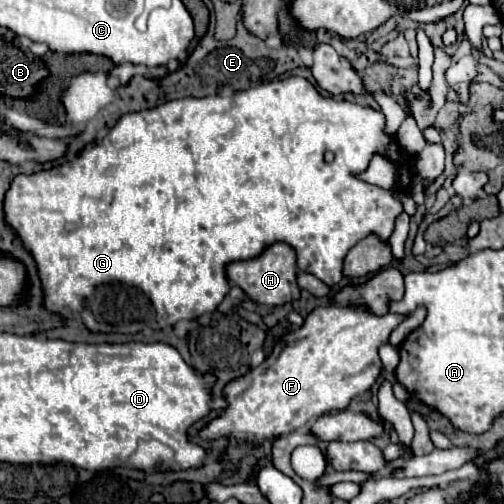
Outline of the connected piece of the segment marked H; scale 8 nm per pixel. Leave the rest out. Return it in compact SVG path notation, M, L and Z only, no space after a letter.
M273 244L257 258L231 262L227 266L227 276L251 300L265 304L265 306L281 306L285 302L299 300L299 296L301 296L301 288L297 284L297 254L287 244Z

